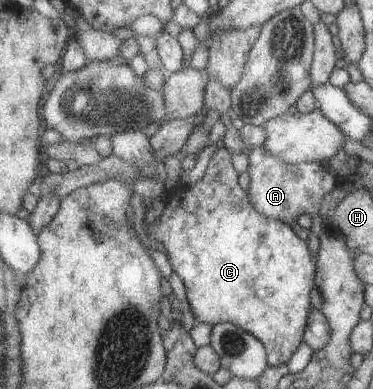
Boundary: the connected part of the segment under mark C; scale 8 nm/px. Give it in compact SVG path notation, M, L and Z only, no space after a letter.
M220 148L216 150L209 158L206 169L202 177L195 182L193 185L169 185L163 191L164 195L164 207L163 212L154 219L151 223L142 223L142 230L148 239L152 239L164 247L165 256L170 264L171 269L176 273L176 275L182 281L184 286L184 295L188 303L188 307L192 316L194 317L194 324L204 323L204 325L216 325L217 323L232 323L236 325L238 329L250 333L254 339L258 339L262 343L265 352L267 353L266 363L268 366L282 365L286 363L290 356L296 351L296 347L303 342L302 333L306 329L306 313L310 309L310 289L314 287L314 263L315 258L308 252L308 245L306 242L302 241L300 237L296 236L292 229L286 225L283 221L278 221L277 219L270 219L270 217L264 217L260 213L254 211L254 207L250 205L248 201L248 196L246 195L246 190L240 187L238 183L238 173L234 171L232 167L232 157L231 152L226 148Z

